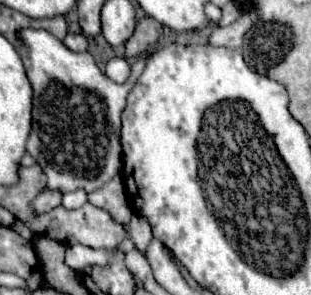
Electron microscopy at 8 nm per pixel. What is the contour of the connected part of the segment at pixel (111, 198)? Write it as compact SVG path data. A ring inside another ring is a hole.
M121 171L111 181L101 185L99 189L91 191L89 201L95 203L97 207L103 207L105 211L111 211L113 219L119 219L119 223L127 225L127 219L131 217L131 207L129 207L127 195L125 195Z

